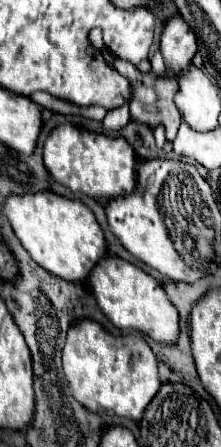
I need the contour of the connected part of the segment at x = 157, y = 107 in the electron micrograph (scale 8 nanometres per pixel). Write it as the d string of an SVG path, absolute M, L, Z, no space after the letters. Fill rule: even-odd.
M116 59L116 71L126 77L132 85L132 99L130 99L130 115L134 121L144 123L148 127L156 127L156 125L164 125L166 127L166 137L168 141L172 141L176 137L176 129L180 125L180 113L178 107L174 103L174 95L178 91L178 79L176 77L158 77L154 73L140 73L132 63L124 61L124 59Z

